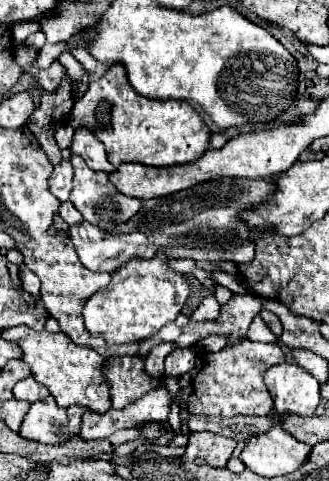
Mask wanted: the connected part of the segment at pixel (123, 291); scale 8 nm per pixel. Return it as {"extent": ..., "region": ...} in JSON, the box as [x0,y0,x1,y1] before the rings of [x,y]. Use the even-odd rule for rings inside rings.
{"extent":[82,256,188,344],"region":[[[156,256],[152,260],[128,262],[120,270],[116,270],[112,274],[112,282],[104,290],[98,290],[96,294],[92,294],[84,304],[82,314],[84,314],[84,326],[88,328],[88,332],[102,336],[106,344],[132,344],[156,334],[164,324],[174,322],[188,298],[188,282],[184,274],[170,270],[166,262],[168,262],[166,256]]]}

